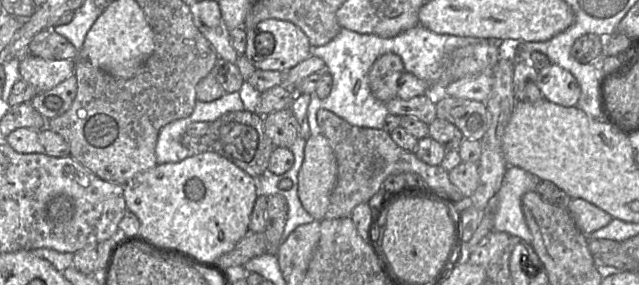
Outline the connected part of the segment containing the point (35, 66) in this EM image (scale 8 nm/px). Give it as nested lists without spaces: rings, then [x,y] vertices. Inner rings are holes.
[[[30,54],[21,57],[21,79],[32,84],[38,92],[48,91],[74,74],[75,60],[45,60]]]

